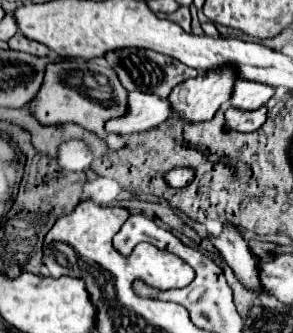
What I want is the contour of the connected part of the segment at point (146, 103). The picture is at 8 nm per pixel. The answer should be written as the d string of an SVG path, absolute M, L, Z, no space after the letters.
M132 91L128 93L128 105L126 113L122 117L108 119L104 129L122 137L128 137L132 133L148 131L160 123L164 123L170 117L170 105L168 99L158 99L156 95Z

